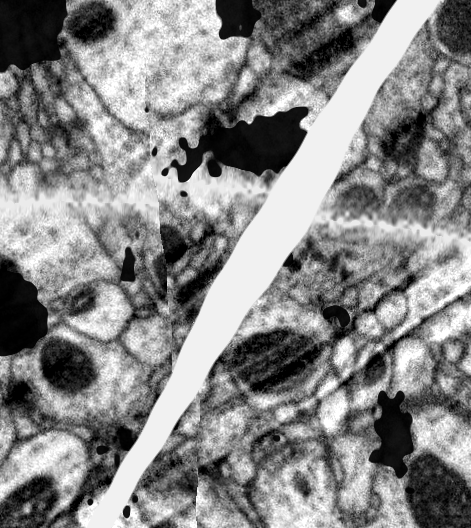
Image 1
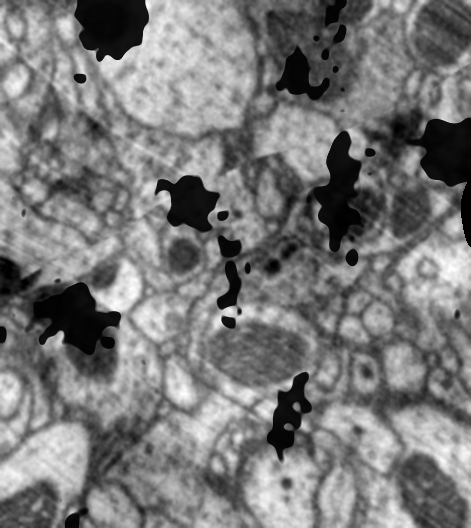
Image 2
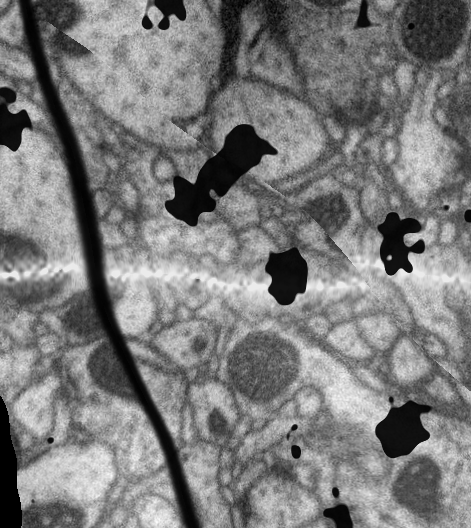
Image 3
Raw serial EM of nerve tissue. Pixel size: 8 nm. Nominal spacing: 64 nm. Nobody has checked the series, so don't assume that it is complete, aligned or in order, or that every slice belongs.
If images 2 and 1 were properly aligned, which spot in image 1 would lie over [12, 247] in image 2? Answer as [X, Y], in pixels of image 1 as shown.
[17, 243]

